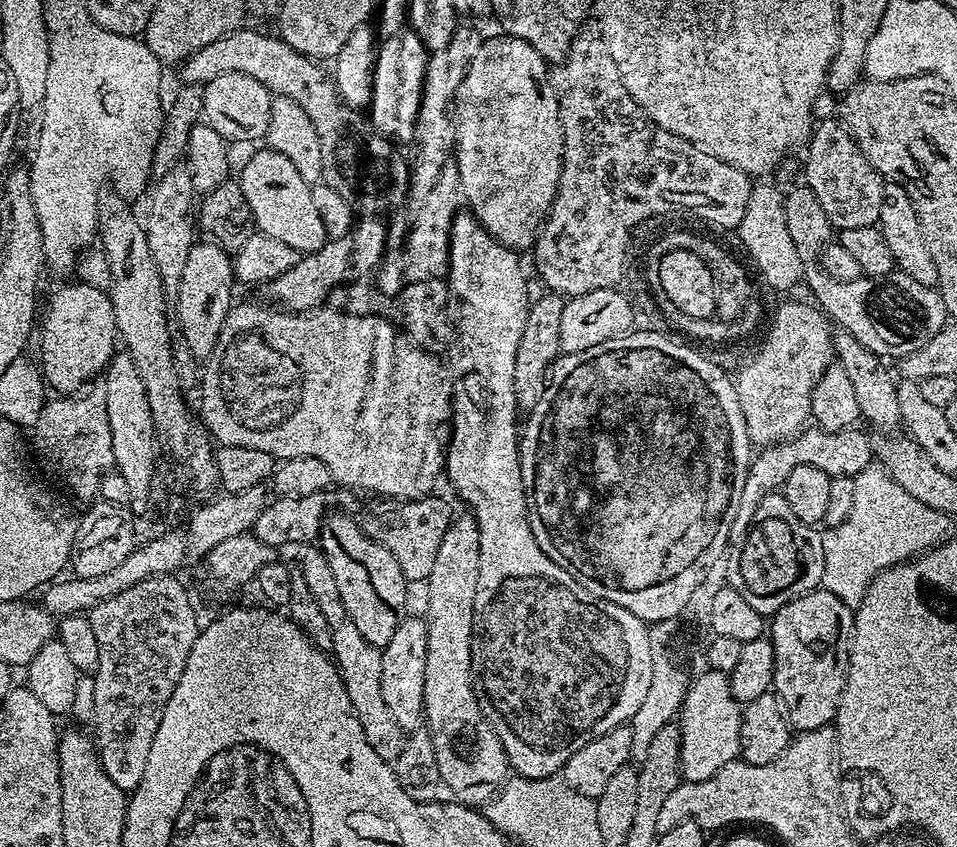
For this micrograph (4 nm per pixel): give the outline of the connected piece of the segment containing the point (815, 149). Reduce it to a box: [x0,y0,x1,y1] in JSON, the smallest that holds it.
[804,119,881,226]

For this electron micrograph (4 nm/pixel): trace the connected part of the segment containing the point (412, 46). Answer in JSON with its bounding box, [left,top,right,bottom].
[370,28,429,142]

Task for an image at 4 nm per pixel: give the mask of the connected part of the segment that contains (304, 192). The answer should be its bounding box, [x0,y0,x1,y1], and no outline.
[238,146,325,252]

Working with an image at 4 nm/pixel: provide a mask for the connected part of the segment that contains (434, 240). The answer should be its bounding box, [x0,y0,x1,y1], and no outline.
[374,158,461,298]

